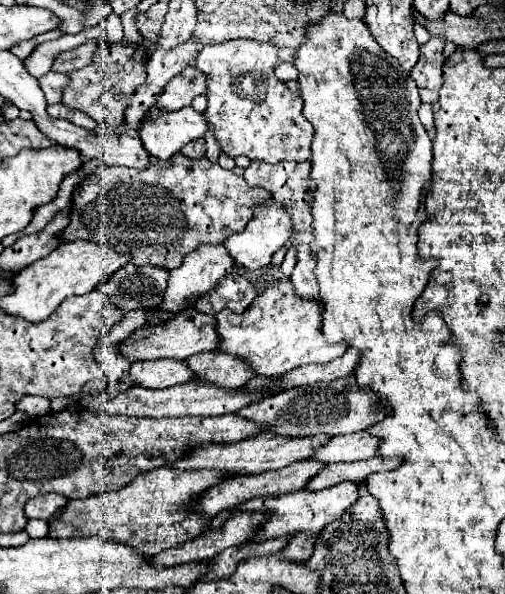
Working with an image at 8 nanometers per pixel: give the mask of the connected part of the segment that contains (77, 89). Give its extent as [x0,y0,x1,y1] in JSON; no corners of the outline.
[62,42,150,128]

